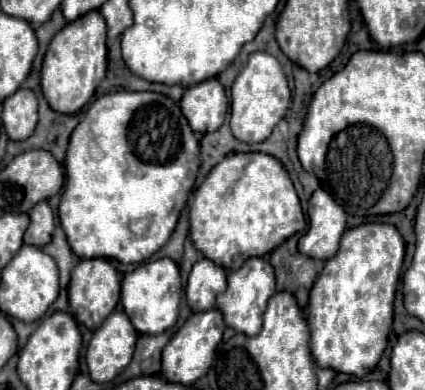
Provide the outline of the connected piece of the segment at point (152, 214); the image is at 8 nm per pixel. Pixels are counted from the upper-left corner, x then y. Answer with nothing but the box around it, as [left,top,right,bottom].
[58,90,198,264]

